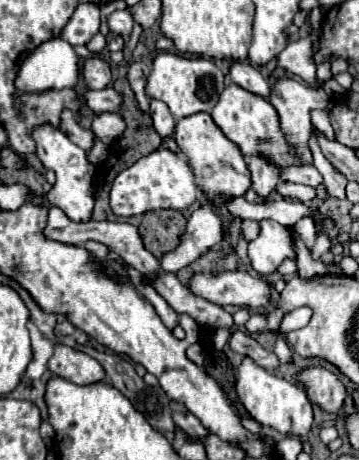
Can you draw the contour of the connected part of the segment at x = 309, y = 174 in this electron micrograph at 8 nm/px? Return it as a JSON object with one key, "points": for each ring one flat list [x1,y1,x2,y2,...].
{"points":[[304,165,299,167,289,167,283,171,285,179,289,179,291,183,301,183,301,185,323,185,323,178,319,171,313,165]]}

